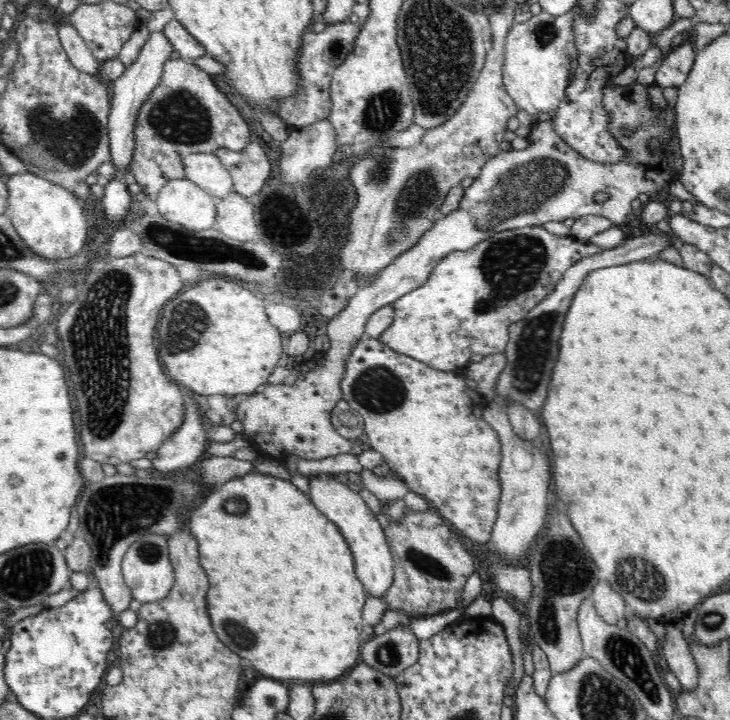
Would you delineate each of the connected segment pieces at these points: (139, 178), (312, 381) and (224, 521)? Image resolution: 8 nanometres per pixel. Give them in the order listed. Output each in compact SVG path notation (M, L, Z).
M180 58L166 62L160 84L140 106L134 141L130 172L142 192L154 197L166 182L185 178L182 158L186 154L215 153L218 148L240 152L250 142L250 128L238 109L216 87L210 74Z
M448 222L436 224L435 229L428 229L406 252L396 256L390 265L380 270L374 278L359 289L359 292L349 301L349 306L328 322L328 336L330 336L331 348L324 350L322 354L305 360L299 370L294 370L281 385L266 384L262 392L241 402L236 411L237 428L241 434L252 438L252 449L256 451L258 457L268 457L278 459L282 454L294 454L306 460L322 460L338 454L355 454L358 456L363 450L354 440L342 436L332 424L331 413L339 402L340 382L345 374L346 360L354 346L365 336L365 326L368 318L373 316L380 308L392 305L398 298L413 292L414 289L423 286L430 277L432 270L437 266L440 259L444 259L442 252L446 244L450 242L450 226Z
M248 472L240 477L228 480L208 491L200 503L190 512L188 527L198 544L198 559L204 566L210 590L208 590L208 614L212 618L212 626L220 640L230 646L240 658L250 660L249 665L256 672L268 676L268 679L276 679L281 682L326 683L336 680L349 669L360 662L360 632L364 625L362 610L366 602L367 591L355 573L355 564L352 552L340 529L318 510L318 507L310 500L310 496L300 491L291 482L278 477L258 472Z

